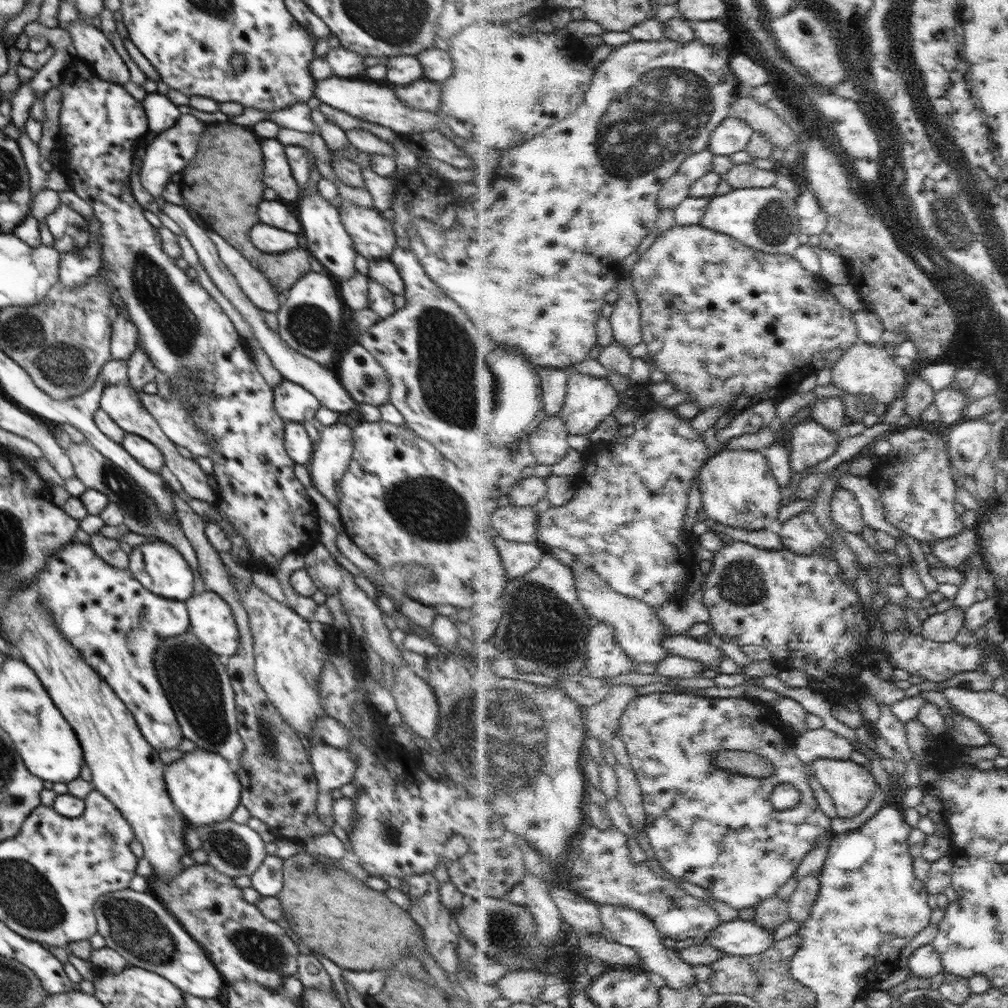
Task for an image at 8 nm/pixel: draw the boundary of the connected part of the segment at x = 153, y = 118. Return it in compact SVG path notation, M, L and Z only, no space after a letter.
M158 92L147 93L142 103L150 132L163 132L174 126L182 115L176 104Z

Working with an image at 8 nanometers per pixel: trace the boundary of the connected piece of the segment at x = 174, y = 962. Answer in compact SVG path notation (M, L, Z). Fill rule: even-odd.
M126 888L126 890L106 894L94 905L94 915L96 915L97 932L105 938L106 947L123 956L128 966L155 972L172 982L176 988L180 988L183 994L190 996L216 999L222 986L225 986L226 981L209 959L205 950L184 930L184 927L152 892L140 893Z

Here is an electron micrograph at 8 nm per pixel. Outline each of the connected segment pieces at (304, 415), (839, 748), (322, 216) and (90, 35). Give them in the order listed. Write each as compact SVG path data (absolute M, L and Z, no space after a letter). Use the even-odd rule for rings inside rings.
M282 379L273 388L273 405L285 422L303 423L315 418L320 401L305 388Z
M826 728L803 732L796 744L798 758L808 766L818 758L850 760L854 748L849 739Z
M306 186L301 187L301 193L298 202L298 219L302 228L302 234L306 238L308 251L316 260L322 264L328 275L337 278L338 281L346 281L357 274L354 267L354 258L357 250L355 249L352 237L344 229L339 216L339 210L334 205L329 204L321 198L316 192L305 192ZM305 193L311 193L305 195Z
M79 19L65 30L70 33L78 58L92 64L98 78L112 84L130 81L130 71L120 54L102 31L88 21Z

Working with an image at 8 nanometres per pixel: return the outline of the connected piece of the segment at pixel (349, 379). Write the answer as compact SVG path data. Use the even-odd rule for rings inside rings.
M359 342L352 344L341 355L335 372L356 402L377 407L389 402L388 373Z

